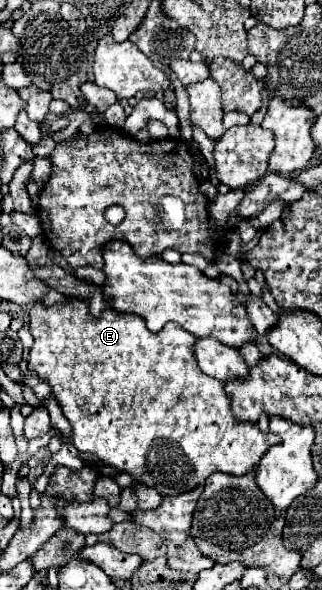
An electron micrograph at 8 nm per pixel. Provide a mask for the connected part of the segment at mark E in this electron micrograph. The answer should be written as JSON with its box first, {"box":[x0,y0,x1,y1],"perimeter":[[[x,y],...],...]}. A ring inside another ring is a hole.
{"box":[29,298,269,496],"perimeter":[[[75,298],[75,300],[69,300],[65,304],[53,304],[53,306],[41,306],[41,302],[33,304],[31,310],[29,310],[29,330],[35,338],[35,344],[29,352],[29,368],[37,372],[37,376],[47,382],[51,388],[53,388],[53,394],[57,396],[57,402],[65,414],[65,418],[69,420],[71,428],[73,428],[73,444],[77,450],[81,452],[91,452],[95,456],[99,456],[101,460],[109,462],[115,470],[119,472],[127,472],[131,476],[135,476],[139,482],[159,490],[163,496],[177,496],[177,494],[183,494],[183,492],[189,492],[193,490],[195,486],[201,486],[207,476],[211,476],[213,472],[225,472],[225,474],[233,474],[233,476],[243,476],[247,472],[253,472],[257,470],[259,466],[259,460],[261,456],[269,450],[269,438],[267,434],[263,434],[259,430],[259,426],[255,422],[245,422],[245,420],[239,420],[233,412],[231,412],[231,398],[227,396],[225,392],[225,384],[221,384],[219,380],[215,378],[209,378],[207,374],[201,372],[197,360],[195,360],[195,354],[193,354],[193,346],[197,342],[197,338],[189,332],[185,332],[181,326],[177,324],[167,324],[163,326],[161,332],[153,334],[147,330],[145,322],[133,314],[117,314],[115,310],[111,308],[105,308],[99,316],[93,316],[89,312],[89,302],[87,300],[81,300],[81,298]]]}

